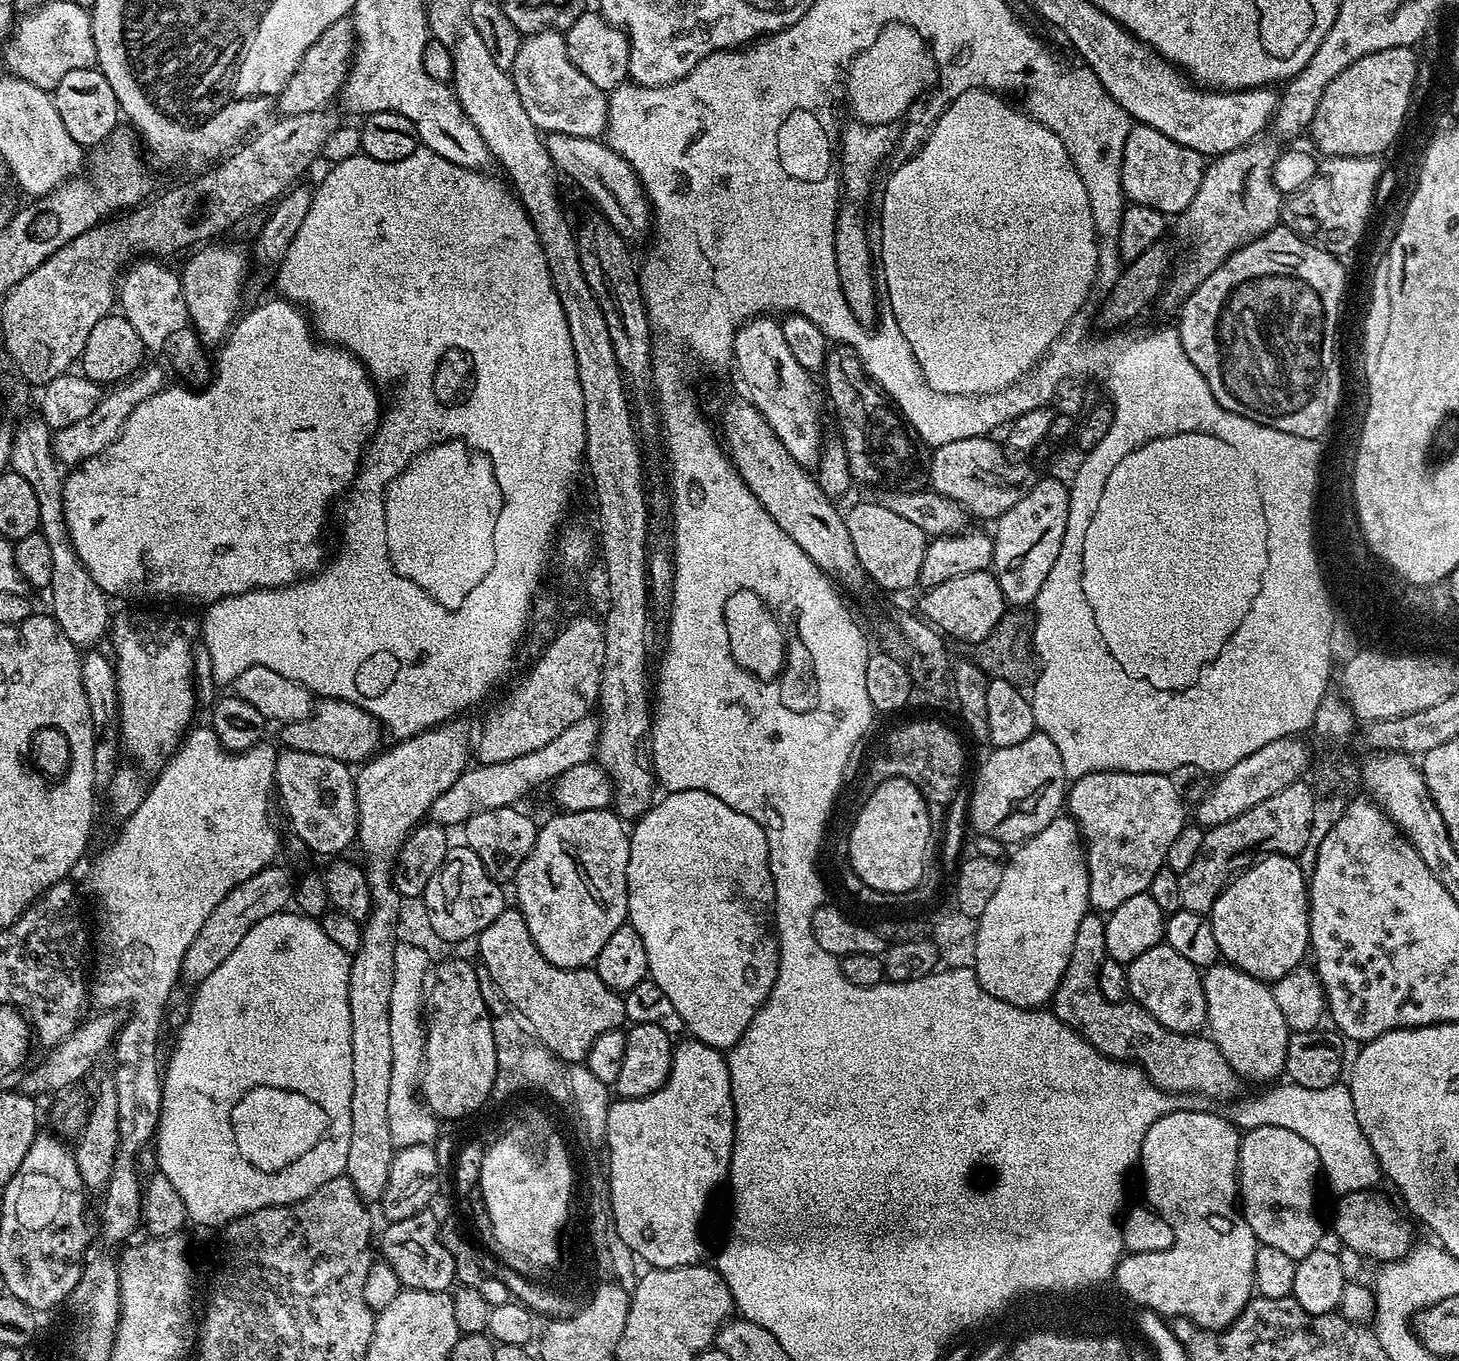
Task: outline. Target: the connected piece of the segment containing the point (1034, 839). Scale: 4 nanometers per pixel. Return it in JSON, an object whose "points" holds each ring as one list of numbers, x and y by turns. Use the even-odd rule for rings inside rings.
{"points":[[1061,814,1046,830,1023,841,1013,852,1016,853,1012,861,1010,856,1003,865,1002,882,998,882,994,898,990,898,974,928,977,938,974,971,978,982,994,998,1002,998,1002,1002,1010,1002,1016,1008,1039,1008,1047,1005,1056,993,1074,946,1074,934,1078,934,1078,922,1090,912,1086,848,1076,821]]}

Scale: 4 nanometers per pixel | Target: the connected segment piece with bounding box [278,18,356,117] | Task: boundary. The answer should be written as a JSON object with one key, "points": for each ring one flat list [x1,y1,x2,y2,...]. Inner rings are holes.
{"points":[[345,18,326,26,318,42,314,42,314,46,310,46,310,50,302,54,294,74,290,74,290,78,280,92,279,115,281,117,297,116,329,107,333,103,331,100,335,101,339,97,340,89,344,87,348,70,352,67,352,53,355,51,356,29,352,27,351,19]]}

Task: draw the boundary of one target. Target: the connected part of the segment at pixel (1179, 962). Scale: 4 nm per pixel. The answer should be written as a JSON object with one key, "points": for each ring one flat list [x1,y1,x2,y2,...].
{"points":[[1166,942,1155,944,1150,950,1138,954,1138,958,1127,965,1127,970,1129,997,1145,1008,1162,1027,1185,1034,1199,1033,1205,1027,1208,1011,1201,969,1186,962,1178,950]]}

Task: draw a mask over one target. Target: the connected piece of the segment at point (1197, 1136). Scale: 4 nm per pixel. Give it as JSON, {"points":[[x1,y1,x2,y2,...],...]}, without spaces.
{"points":[[1169,1110,1146,1130,1138,1165,1144,1175,1145,1201,1174,1230,1174,1242,1164,1252,1125,1255,1116,1266,1114,1277,1141,1309,1152,1309,1164,1318,1182,1316,1200,1330,1219,1330,1233,1324,1253,1299,1258,1241,1238,1207,1240,1137,1230,1121,1212,1112]]}

